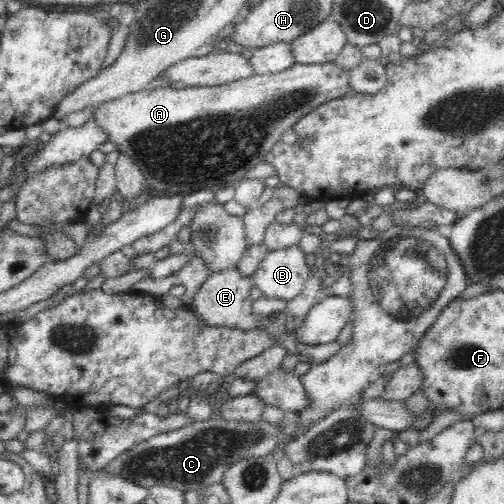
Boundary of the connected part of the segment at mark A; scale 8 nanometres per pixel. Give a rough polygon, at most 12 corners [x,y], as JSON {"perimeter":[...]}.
{"perimeter":[[335,61],[160,86],[92,119],[146,186],[242,181],[352,89]]}

